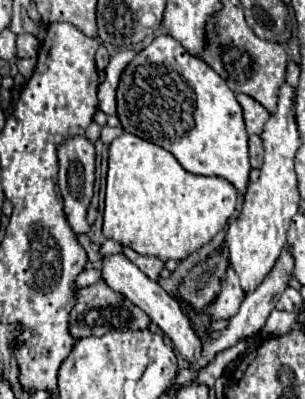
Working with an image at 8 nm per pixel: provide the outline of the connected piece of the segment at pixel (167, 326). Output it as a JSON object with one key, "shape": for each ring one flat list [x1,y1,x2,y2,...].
{"shape":[[123,254,103,256,103,270,101,270,101,276,103,276,103,280,107,282,109,288,113,288,115,292,121,292,121,294,127,296,135,306,139,306,139,308,161,328,161,332,165,332,165,334,173,340,175,348,179,350,179,354,181,354,185,360,193,362,193,360,199,356,199,352,201,352,201,340,199,340,197,334,193,332,191,322,189,322,189,318,181,312,177,300,171,298,157,282,149,280,133,262,127,260,127,256,123,256]]}

